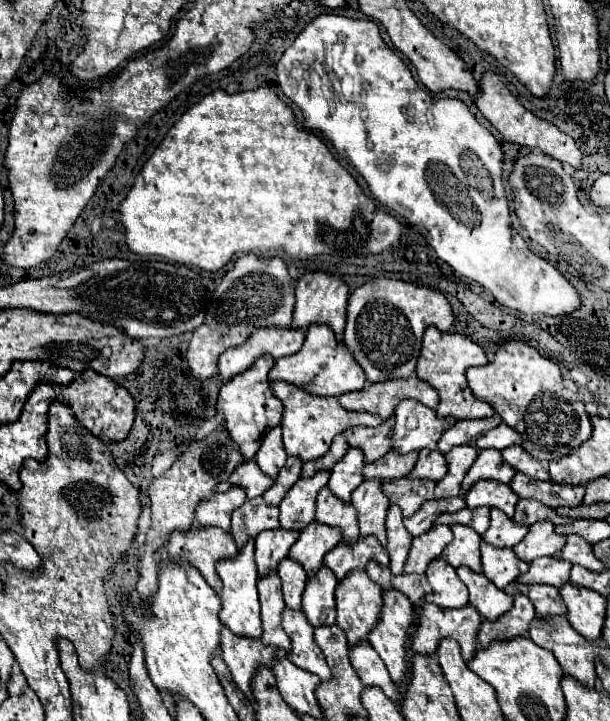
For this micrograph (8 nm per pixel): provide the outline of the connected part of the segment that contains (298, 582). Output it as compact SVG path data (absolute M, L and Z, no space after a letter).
M286 557L280 561L278 565L278 575L282 579L282 593L284 593L284 601L286 601L286 607L290 609L300 609L302 605L302 593L304 593L304 587L306 587L306 571L300 563L296 563L294 559Z

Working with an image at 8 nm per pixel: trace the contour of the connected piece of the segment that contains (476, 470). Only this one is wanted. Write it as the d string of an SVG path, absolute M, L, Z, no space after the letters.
M484 449L484 451L480 451L478 459L474 461L474 465L470 467L470 471L468 471L466 479L464 479L462 495L466 495L468 489L480 479L492 479L492 481L500 481L500 483L510 483L514 475L516 475L516 469L512 469L502 459L500 451Z

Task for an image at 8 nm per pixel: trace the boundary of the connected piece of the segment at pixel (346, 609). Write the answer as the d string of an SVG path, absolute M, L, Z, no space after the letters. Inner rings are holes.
M352 571L336 587L336 623L346 631L348 643L356 645L368 637L380 619L382 589L366 571Z

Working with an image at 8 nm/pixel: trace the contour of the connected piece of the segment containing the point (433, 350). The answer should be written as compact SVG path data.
M428 327L422 341L422 351L416 365L416 375L424 381L428 381L440 395L440 405L436 409L438 417L456 417L456 419L484 419L492 417L494 409L472 395L468 383L466 383L466 369L472 365L486 365L486 353L478 343L472 339L458 335L458 333L442 333L436 327Z

